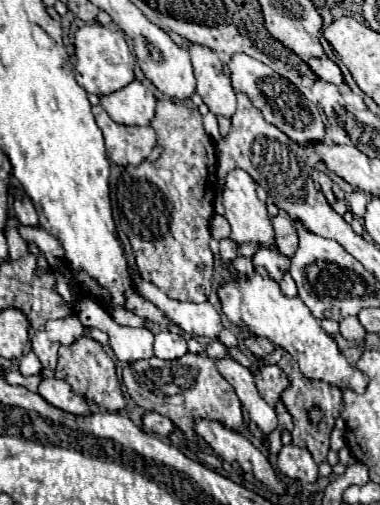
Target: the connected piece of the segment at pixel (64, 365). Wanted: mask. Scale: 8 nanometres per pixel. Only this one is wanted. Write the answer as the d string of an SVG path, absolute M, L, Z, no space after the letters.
M83 335L79 337L75 343L71 345L63 345L59 349L59 359L57 359L57 367L55 367L55 377L69 381L71 389L85 397L87 401L93 401L99 407L105 407L107 411L121 411L127 405L127 397L123 393L123 385L117 377L115 371L115 363L111 361L111 357L105 353L105 349L93 341L91 337Z

